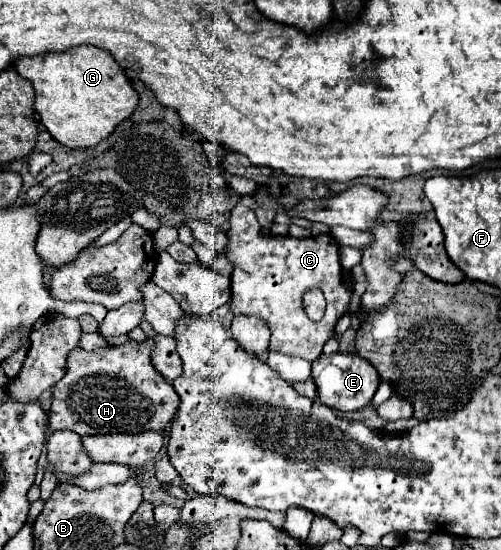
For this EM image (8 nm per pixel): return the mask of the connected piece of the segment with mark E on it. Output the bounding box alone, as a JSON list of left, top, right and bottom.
[313,353,379,413]

